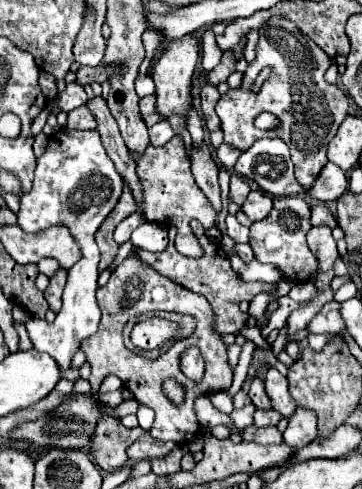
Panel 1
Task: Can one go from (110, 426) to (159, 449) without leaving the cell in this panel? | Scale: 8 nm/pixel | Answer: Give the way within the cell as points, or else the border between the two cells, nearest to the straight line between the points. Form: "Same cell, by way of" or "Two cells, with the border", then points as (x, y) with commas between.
Two cells, with the border (130, 462), (127, 450), (137, 440), (139, 440), (139, 438), (143, 436), (144, 433), (147, 432)

